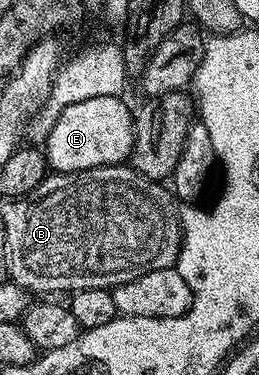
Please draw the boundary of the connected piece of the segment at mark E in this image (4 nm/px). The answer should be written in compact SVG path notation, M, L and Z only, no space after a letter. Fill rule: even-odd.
M103 94L75 99L49 125L45 133L46 163L55 173L79 172L101 164L120 164L130 159L134 145L132 108L118 96Z

